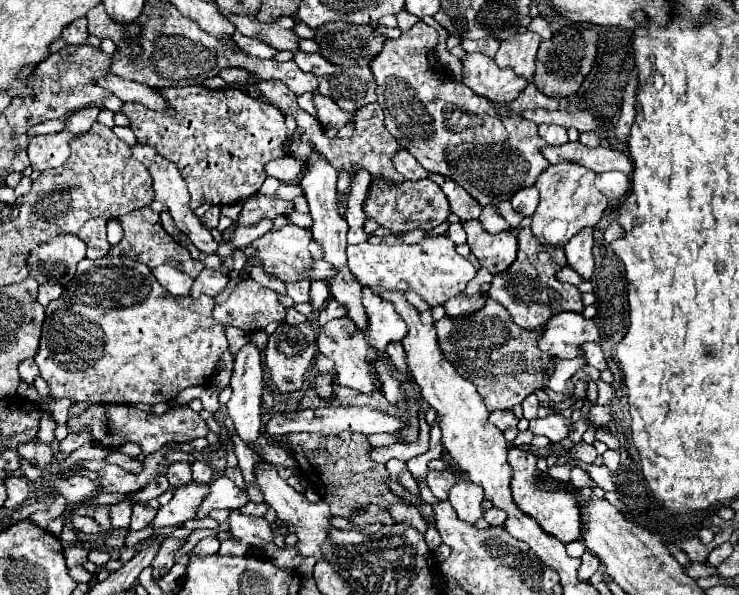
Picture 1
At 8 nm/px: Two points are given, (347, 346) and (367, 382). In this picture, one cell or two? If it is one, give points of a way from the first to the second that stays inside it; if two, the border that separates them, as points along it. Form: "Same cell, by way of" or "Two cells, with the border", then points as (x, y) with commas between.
Same cell, by way of (363, 370)

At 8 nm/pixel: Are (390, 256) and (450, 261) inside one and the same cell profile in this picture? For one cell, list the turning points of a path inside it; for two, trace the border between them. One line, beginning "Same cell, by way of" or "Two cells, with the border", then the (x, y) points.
Same cell, by way of (420, 258)

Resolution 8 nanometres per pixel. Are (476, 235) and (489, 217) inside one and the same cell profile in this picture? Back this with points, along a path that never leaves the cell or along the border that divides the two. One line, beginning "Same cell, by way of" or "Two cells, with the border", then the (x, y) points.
Two cells, with the border (478, 220), (483, 224), (483, 229), (492, 234), (497, 234), (506, 231), (510, 228)

